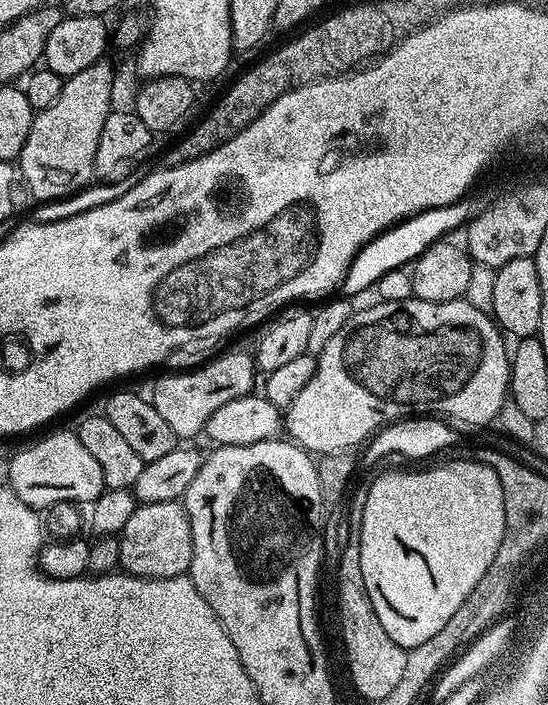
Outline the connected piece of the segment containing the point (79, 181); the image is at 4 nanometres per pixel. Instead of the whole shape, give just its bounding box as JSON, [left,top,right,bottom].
[18,59,116,200]

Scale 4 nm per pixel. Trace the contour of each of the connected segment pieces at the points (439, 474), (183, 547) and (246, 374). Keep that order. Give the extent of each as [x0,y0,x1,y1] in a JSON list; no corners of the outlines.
[[360,458,506,647],[119,502,192,580],[150,352,258,442]]

